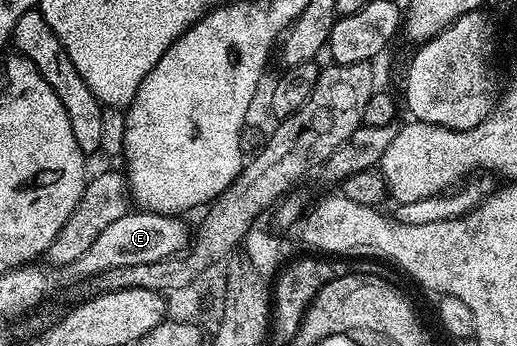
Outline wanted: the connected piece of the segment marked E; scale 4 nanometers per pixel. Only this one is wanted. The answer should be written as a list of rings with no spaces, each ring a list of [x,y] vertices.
[[[130,211],[113,224],[105,228],[86,251],[88,259],[116,259],[108,263],[110,268],[121,268],[125,265],[154,264],[181,254],[189,246],[190,235],[184,228],[183,218],[175,215],[155,215],[152,212]]]

